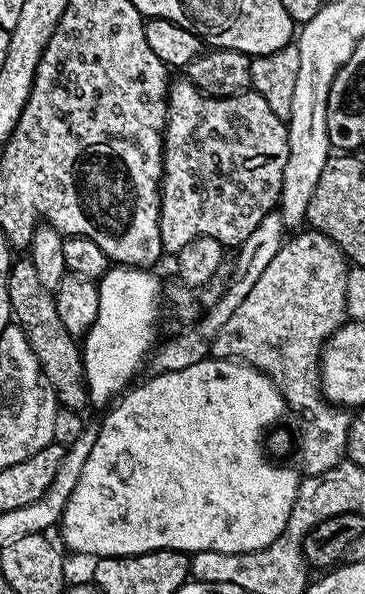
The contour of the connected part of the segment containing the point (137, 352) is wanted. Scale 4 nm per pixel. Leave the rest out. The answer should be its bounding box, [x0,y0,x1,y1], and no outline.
[81,264,164,407]

